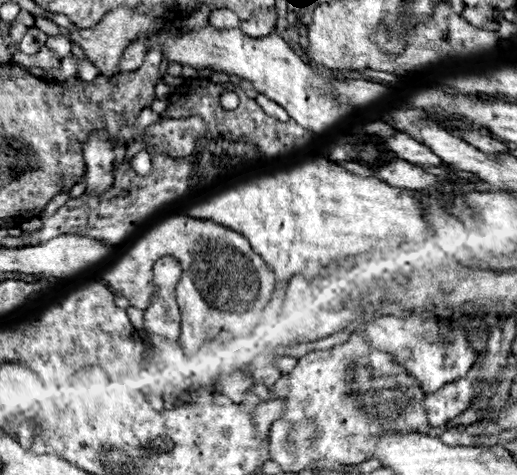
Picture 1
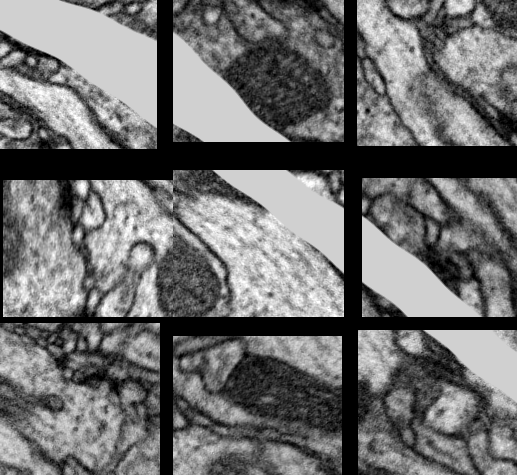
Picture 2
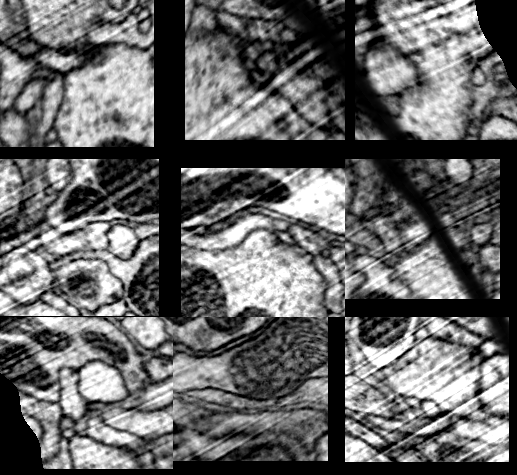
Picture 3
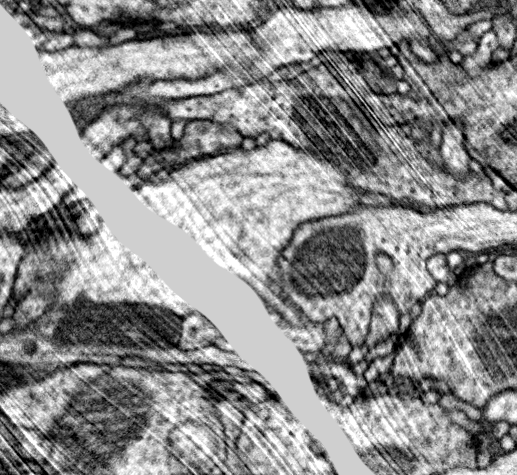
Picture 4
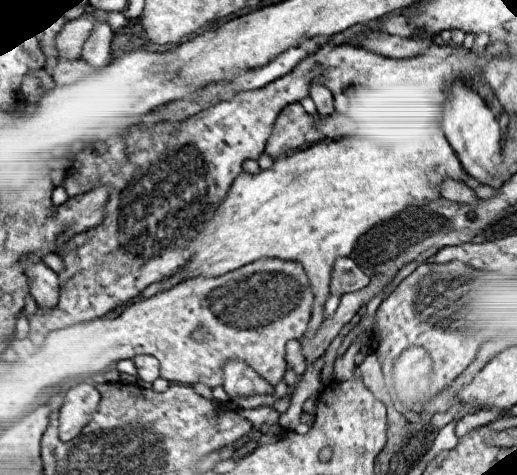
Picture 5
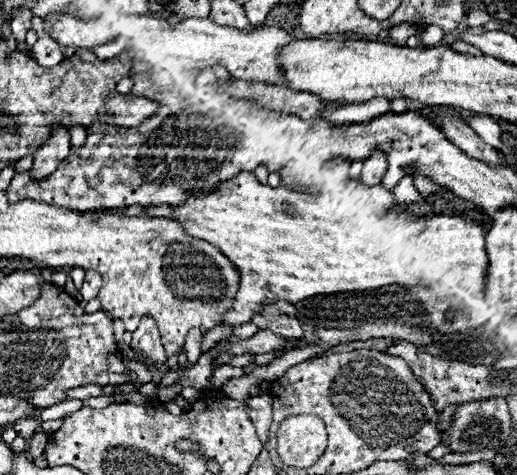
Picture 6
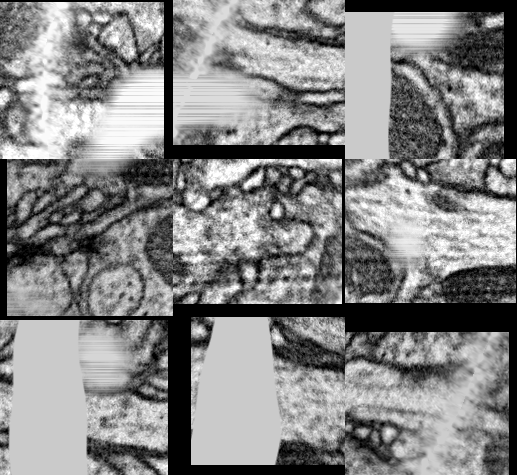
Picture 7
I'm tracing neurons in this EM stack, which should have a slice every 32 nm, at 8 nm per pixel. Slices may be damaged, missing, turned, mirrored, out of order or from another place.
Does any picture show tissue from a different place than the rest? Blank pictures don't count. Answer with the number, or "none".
3

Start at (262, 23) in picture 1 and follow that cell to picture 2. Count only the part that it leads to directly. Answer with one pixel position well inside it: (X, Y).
(410, 5)

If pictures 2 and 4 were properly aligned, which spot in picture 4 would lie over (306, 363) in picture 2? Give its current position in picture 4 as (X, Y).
(131, 292)

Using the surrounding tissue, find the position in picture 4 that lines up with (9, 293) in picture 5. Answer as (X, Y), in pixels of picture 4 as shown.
(486, 149)

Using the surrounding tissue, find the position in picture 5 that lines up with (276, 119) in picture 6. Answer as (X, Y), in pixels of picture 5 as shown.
(206, 117)

